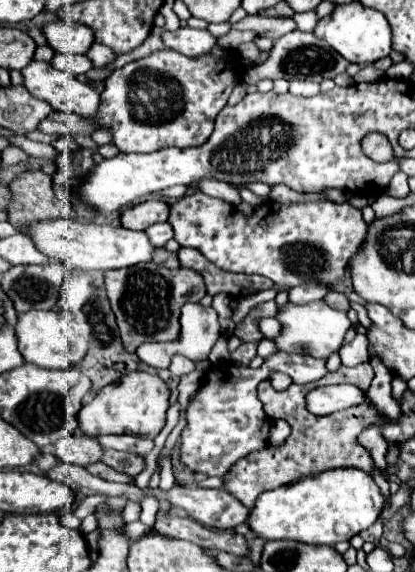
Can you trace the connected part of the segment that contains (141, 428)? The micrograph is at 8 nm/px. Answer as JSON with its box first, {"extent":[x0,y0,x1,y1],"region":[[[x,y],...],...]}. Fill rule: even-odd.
{"extent":[78,373,168,439],"region":[[[128,373],[122,375],[118,381],[102,387],[92,399],[88,399],[80,413],[78,413],[78,431],[86,437],[100,437],[100,435],[134,435],[134,437],[148,437],[154,439],[164,423],[168,411],[168,385],[150,373]]]}

